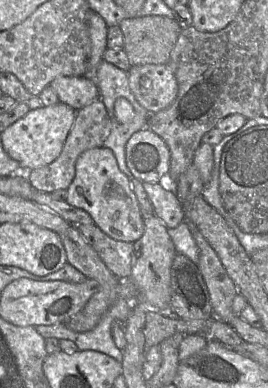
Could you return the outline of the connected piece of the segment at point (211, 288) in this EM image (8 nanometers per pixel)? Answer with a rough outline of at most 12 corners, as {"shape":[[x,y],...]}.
{"shape":[[192,220],[197,265],[213,315],[229,324],[239,291],[214,249]]}

